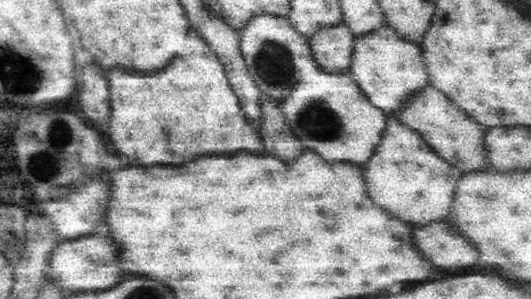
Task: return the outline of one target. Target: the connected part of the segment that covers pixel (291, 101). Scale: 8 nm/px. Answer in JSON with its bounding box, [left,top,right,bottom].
[281,71,388,162]

